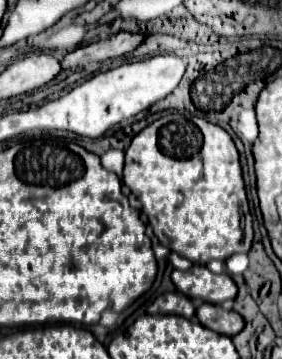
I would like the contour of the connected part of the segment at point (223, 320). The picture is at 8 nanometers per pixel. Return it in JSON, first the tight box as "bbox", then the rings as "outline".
{"bbox":[197,303,245,337],"outline":[[[203,303],[197,309],[197,319],[201,325],[227,337],[237,335],[245,327],[245,321],[243,317],[239,317],[239,313],[227,311],[221,305],[213,305],[213,303]]]}

